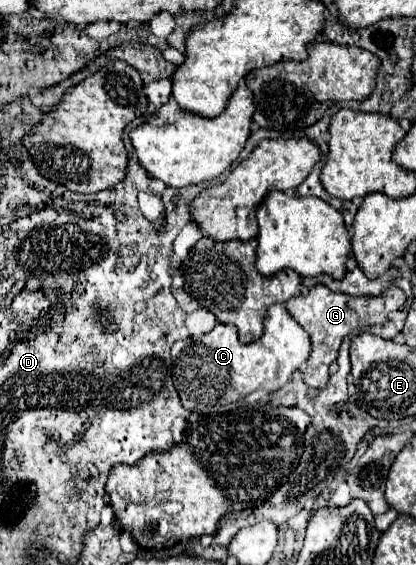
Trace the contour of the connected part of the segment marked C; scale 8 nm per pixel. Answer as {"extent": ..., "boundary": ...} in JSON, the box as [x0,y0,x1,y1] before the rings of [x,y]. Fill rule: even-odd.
{"extent":[171,304,311,412],"boundary":[[[273,304],[267,310],[267,316],[265,316],[265,332],[263,332],[263,336],[257,342],[241,344],[239,338],[237,338],[235,326],[225,326],[225,324],[217,324],[209,334],[203,334],[199,338],[189,338],[189,340],[175,342],[173,348],[171,348],[173,384],[175,384],[177,392],[179,392],[181,404],[187,410],[203,412],[205,408],[225,406],[225,404],[237,402],[237,400],[245,398],[247,394],[251,394],[255,390],[275,392],[275,390],[283,388],[285,382],[291,378],[291,374],[295,370],[299,370],[299,366],[309,358],[309,354],[311,354],[309,334],[299,326],[299,322],[295,322],[291,318],[291,314],[287,312],[285,304]]]}

